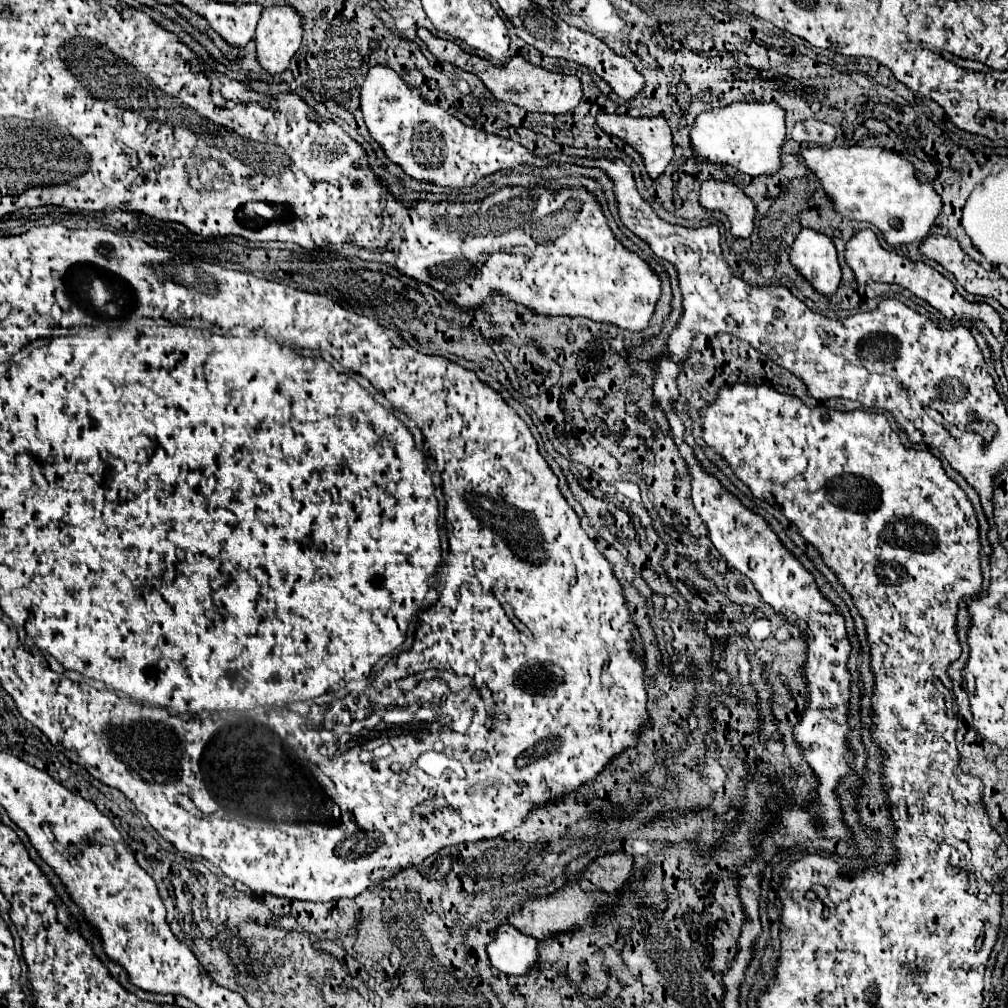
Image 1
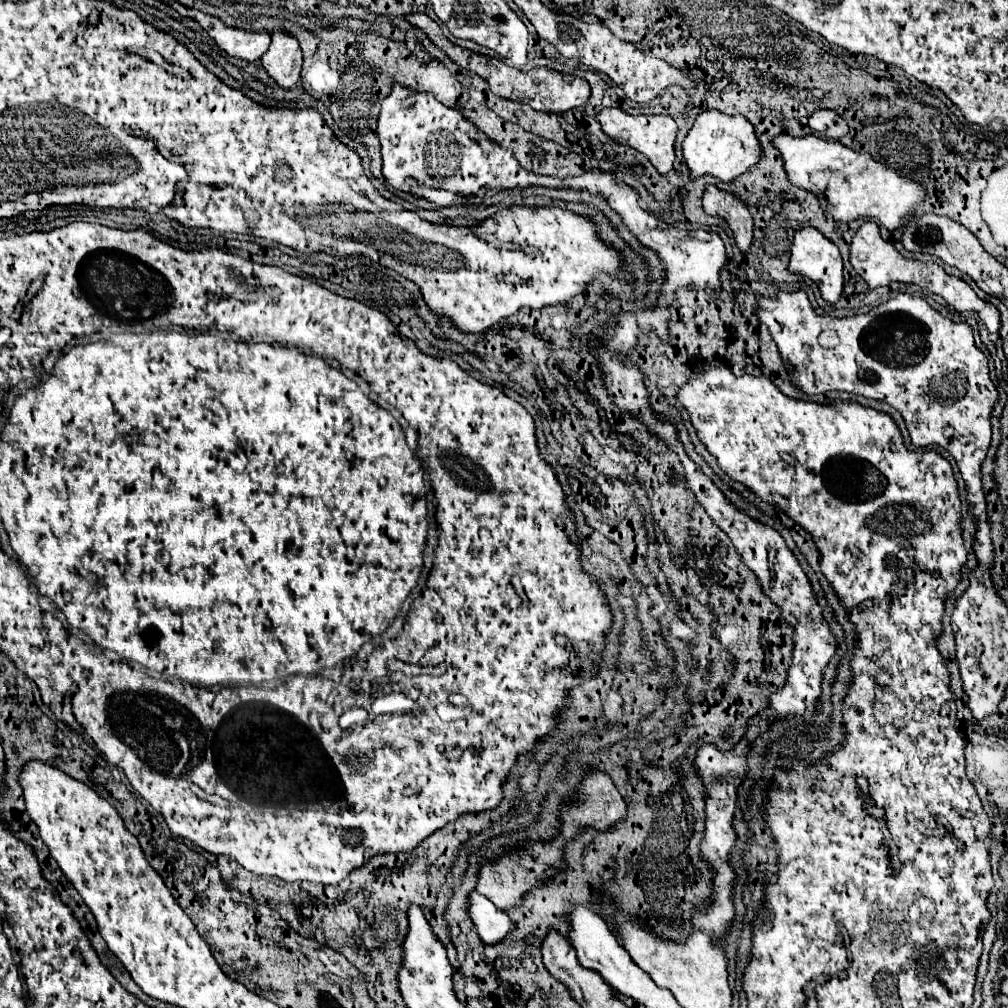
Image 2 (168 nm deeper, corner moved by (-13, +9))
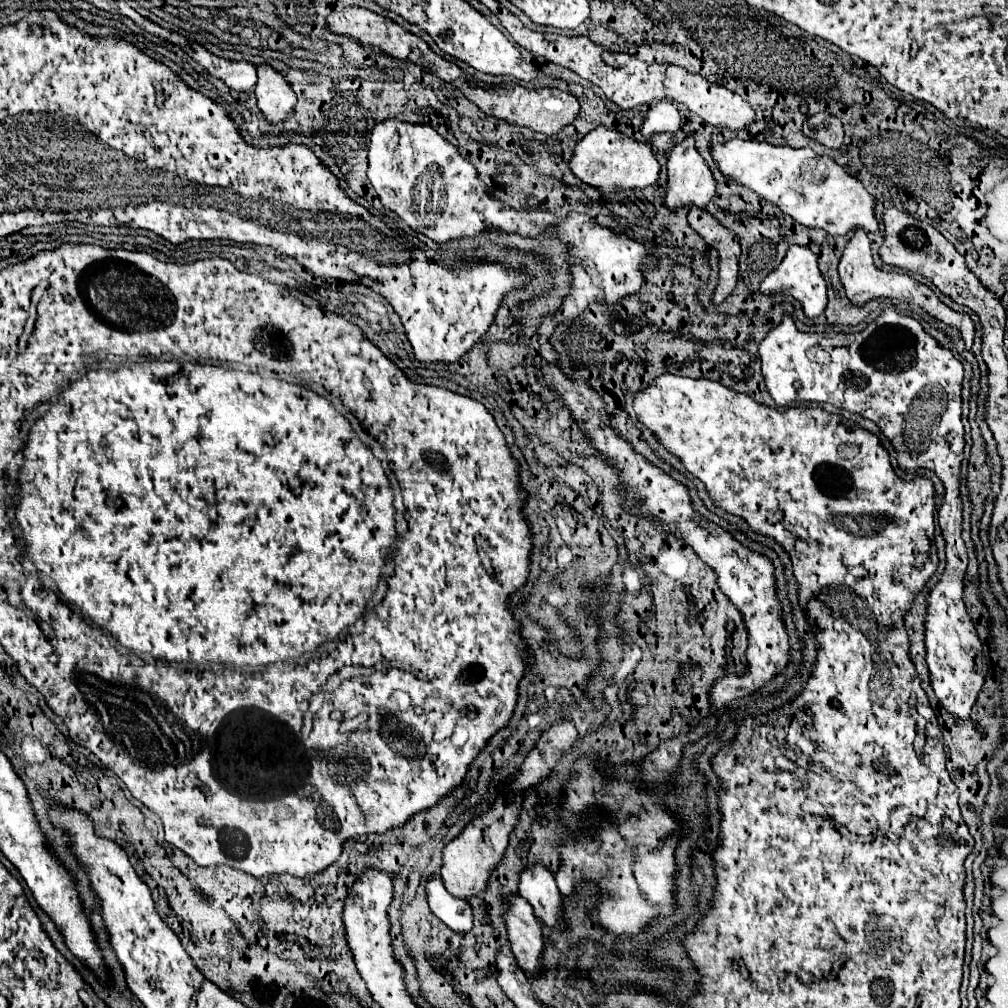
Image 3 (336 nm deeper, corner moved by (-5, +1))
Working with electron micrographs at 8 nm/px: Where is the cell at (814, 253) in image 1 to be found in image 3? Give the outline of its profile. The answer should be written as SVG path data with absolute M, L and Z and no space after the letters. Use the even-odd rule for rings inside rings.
M791 244L783 262L761 282L761 292L763 294L779 294L781 292L781 294L789 294L789 296L797 298L803 304L803 310L809 318L819 316L827 306L827 284L819 272L817 256L807 246Z

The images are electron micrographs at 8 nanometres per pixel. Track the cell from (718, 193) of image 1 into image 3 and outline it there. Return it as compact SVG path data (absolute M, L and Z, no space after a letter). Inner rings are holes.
M699 206L689 208L689 226L711 246L719 250L719 284L713 294L715 304L721 304L731 290L735 288L737 282L737 272L739 272L739 256L741 256L741 246L739 246L739 236L725 228L715 216L711 216L707 210Z

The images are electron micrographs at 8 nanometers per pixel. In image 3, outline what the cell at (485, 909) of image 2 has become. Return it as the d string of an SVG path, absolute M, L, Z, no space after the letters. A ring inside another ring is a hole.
M433 876L427 884L427 896L429 896L429 908L431 912L443 920L451 930L459 934L467 934L473 930L473 910L469 902L453 898L445 888L443 880L439 876Z

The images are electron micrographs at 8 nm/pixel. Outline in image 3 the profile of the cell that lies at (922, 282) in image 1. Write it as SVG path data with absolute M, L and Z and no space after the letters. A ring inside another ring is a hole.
M855 230L853 238L851 238L849 244L845 246L845 252L843 252L841 262L839 262L839 276L841 276L841 284L845 286L847 298L849 298L855 306L863 306L867 300L873 300L873 298L879 298L879 296L899 298L899 300L903 300L903 302L917 304L917 306L921 306L925 312L929 312L931 316L935 316L937 320L941 320L943 324L957 326L957 328L961 330L963 340L965 340L965 348L971 350L973 340L975 340L975 324L973 324L971 316L965 314L965 312L955 312L955 310L951 310L949 306L945 306L945 304L935 296L935 292L933 292L927 284L921 284L921 282L913 280L913 278L907 276L907 274L897 274L897 272L887 272L887 270L877 268L877 266L873 264L871 242L869 242L869 238L867 238L867 234L865 234L863 230Z

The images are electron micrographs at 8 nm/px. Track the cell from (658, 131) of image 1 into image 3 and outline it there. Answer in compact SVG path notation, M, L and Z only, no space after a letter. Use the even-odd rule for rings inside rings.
M597 126L577 144L575 154L571 158L571 170L581 182L597 186L603 192L611 194L613 190L653 186L659 178L661 168L651 142L639 142L635 138L627 138L623 132Z

